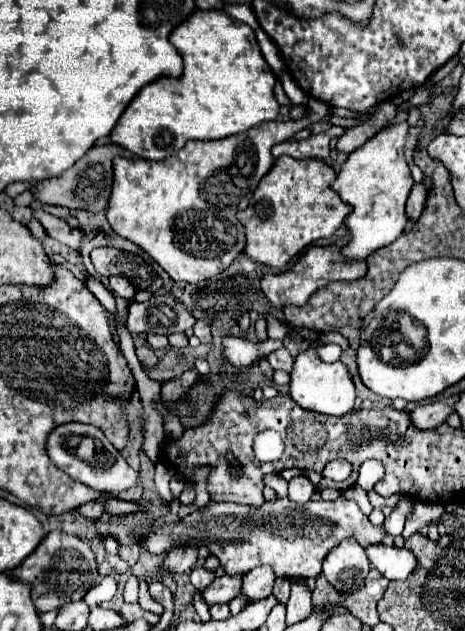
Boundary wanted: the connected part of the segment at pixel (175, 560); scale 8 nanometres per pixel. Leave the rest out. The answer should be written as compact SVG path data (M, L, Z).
M178 546L178 550L170 550L164 566L166 566L166 574L182 574L182 572L190 572L196 566L198 560L198 548L194 546Z

